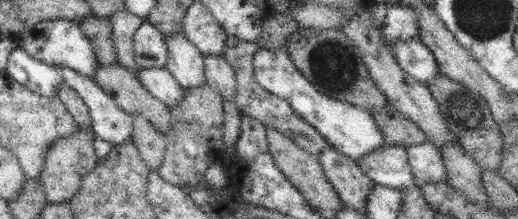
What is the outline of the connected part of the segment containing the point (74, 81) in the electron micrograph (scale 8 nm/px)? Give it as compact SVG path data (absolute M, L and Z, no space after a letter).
M60 68L62 83L73 88L74 92L88 107L92 118L91 129L101 140L112 145L127 143L132 138L133 117L125 112L109 94L101 89L90 77L84 77L69 68Z

